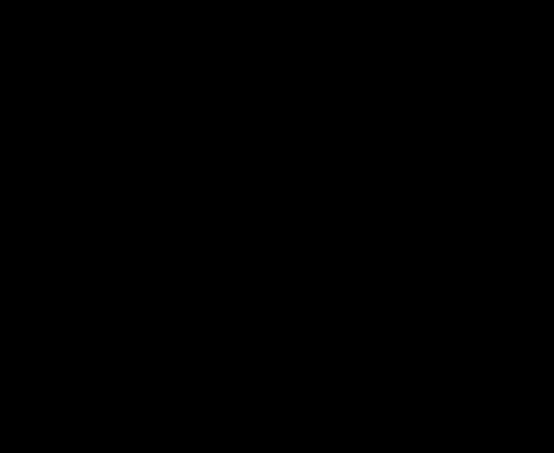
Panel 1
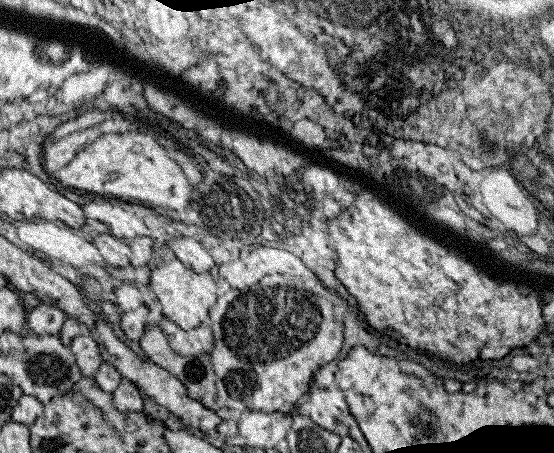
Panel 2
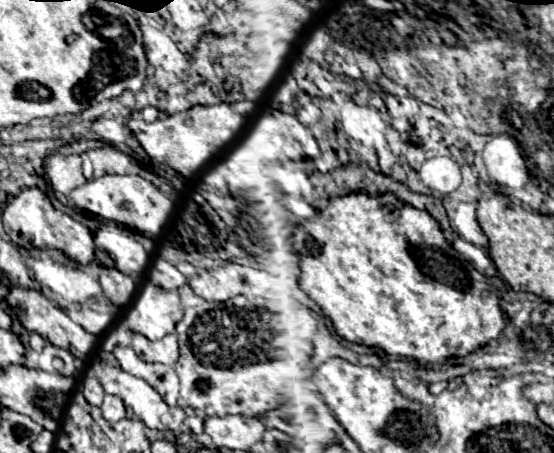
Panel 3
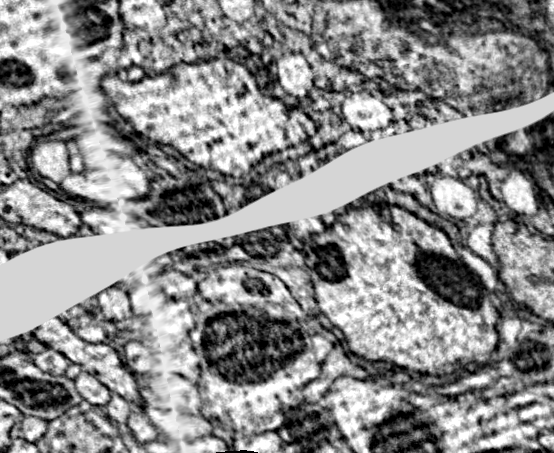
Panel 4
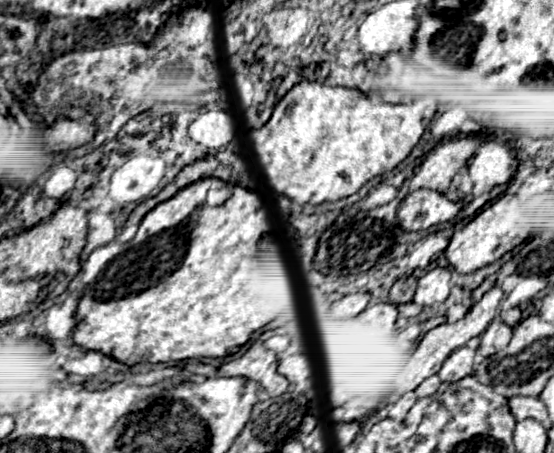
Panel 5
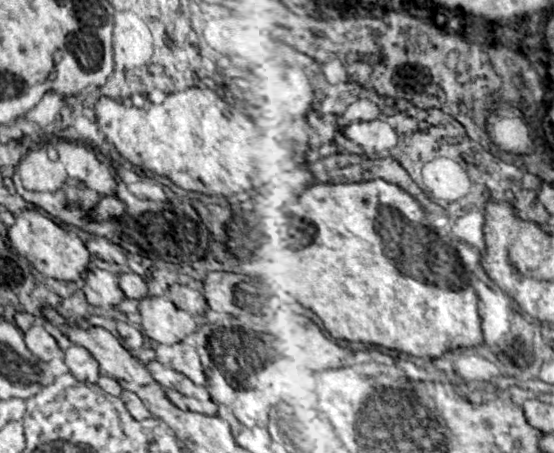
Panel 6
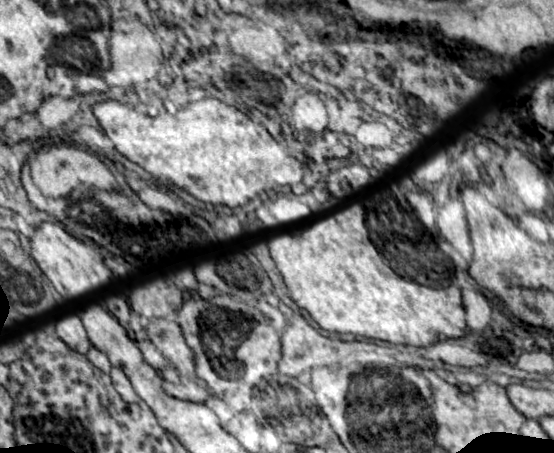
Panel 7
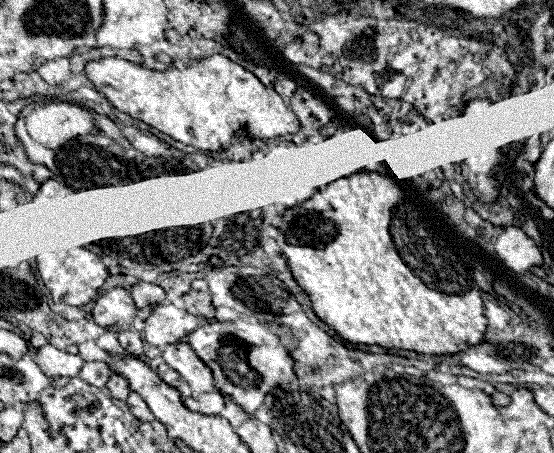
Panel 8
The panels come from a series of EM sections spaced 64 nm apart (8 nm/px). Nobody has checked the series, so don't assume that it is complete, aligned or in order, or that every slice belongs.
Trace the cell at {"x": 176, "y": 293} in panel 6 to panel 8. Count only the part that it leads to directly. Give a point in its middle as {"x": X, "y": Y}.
{"x": 197, "y": 302}

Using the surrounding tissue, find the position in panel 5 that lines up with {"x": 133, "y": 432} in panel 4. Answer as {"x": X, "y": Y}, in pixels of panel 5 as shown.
{"x": 413, "y": 408}

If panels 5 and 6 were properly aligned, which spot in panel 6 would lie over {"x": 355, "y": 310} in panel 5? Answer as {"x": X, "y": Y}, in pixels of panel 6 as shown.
{"x": 177, "y": 298}

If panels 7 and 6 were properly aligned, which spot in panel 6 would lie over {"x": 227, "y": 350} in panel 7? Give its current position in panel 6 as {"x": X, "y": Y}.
{"x": 240, "y": 369}

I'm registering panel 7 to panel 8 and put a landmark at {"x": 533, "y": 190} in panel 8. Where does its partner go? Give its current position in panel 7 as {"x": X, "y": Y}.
{"x": 528, "y": 117}

